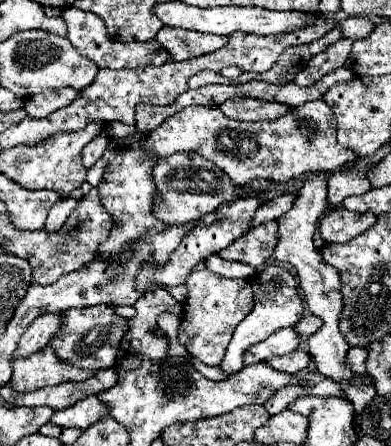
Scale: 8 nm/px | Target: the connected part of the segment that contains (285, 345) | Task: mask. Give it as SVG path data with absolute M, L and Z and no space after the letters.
M291 328L277 330L267 340L263 340L263 342L251 346L251 350L247 350L245 364L255 364L255 362L263 362L271 356L289 354L295 348L299 348L299 344L301 344L301 338L299 338L299 334L295 334L295 330L291 330Z

